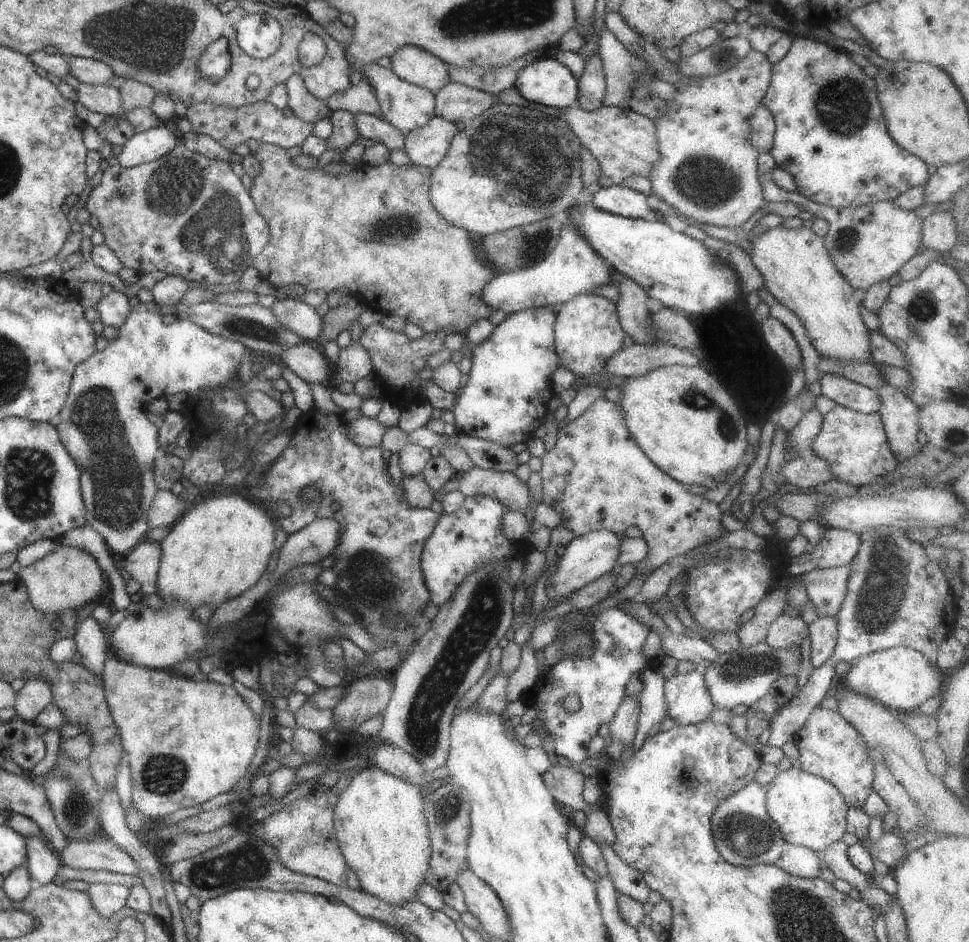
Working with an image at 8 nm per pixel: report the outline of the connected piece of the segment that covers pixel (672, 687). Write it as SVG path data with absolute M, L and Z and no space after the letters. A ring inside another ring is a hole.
M701 670L664 680L666 715L675 725L697 724L708 718L712 705Z

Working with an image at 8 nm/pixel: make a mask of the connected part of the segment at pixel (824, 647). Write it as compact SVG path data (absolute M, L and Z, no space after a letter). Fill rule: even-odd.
M816 616L813 622L806 624L809 637L809 661L813 668L822 665L831 656L836 643L836 624L836 616Z

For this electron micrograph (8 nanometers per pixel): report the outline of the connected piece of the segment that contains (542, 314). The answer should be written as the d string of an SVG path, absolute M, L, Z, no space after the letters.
M535 307L511 314L493 327L491 334L471 351L467 382L458 389L455 402L450 408L454 428L458 433L493 441L508 448L516 442L525 443L533 437L534 430L544 422L544 416L551 409L552 385L550 374L559 366L553 344L552 324L555 307Z

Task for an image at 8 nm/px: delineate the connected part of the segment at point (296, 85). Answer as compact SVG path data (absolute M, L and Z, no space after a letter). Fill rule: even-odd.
M291 75L283 84L287 95L286 106L298 119L311 123L330 116L331 111L324 102L305 90L300 76Z

